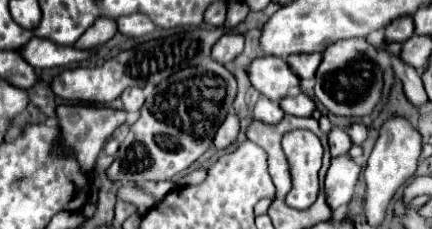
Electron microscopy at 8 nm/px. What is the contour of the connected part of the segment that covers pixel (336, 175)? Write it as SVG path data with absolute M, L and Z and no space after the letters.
M350 156L330 158L330 168L326 172L326 200L332 210L336 210L352 198L358 174L360 166Z

